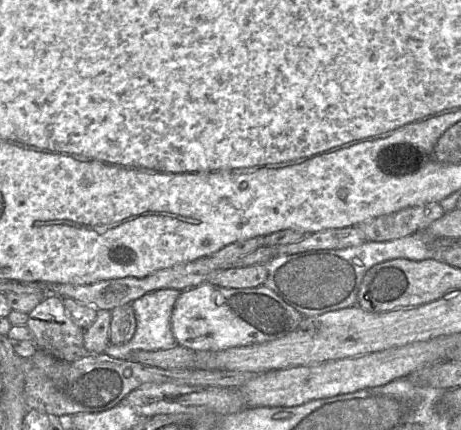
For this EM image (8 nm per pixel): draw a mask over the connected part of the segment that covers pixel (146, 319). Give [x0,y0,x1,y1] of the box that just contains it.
[104,289,181,360]

